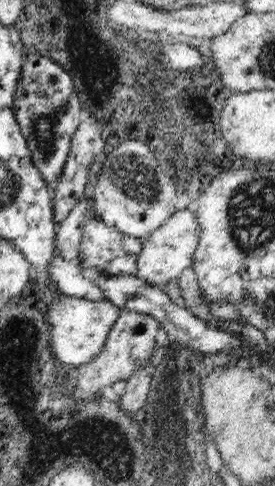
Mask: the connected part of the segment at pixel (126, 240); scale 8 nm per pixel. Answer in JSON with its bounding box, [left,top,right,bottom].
[76,218,142,278]

